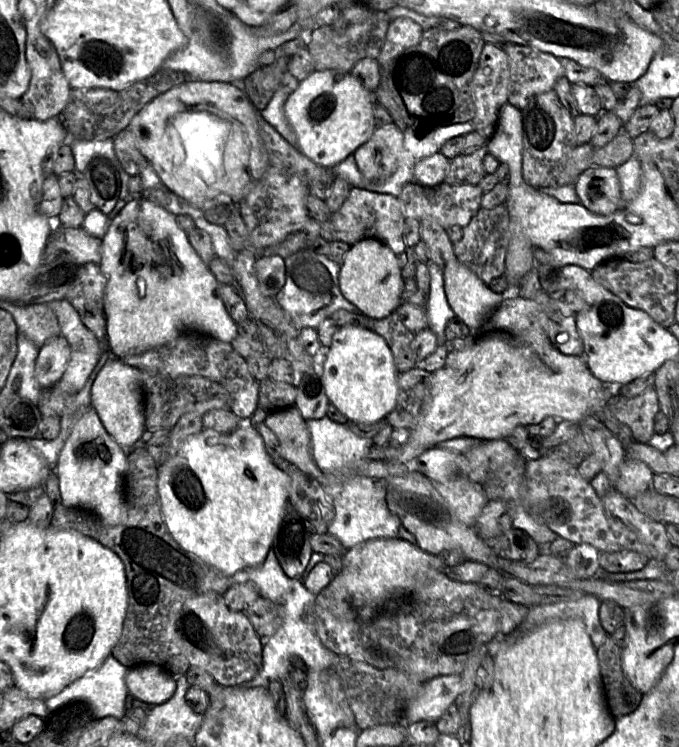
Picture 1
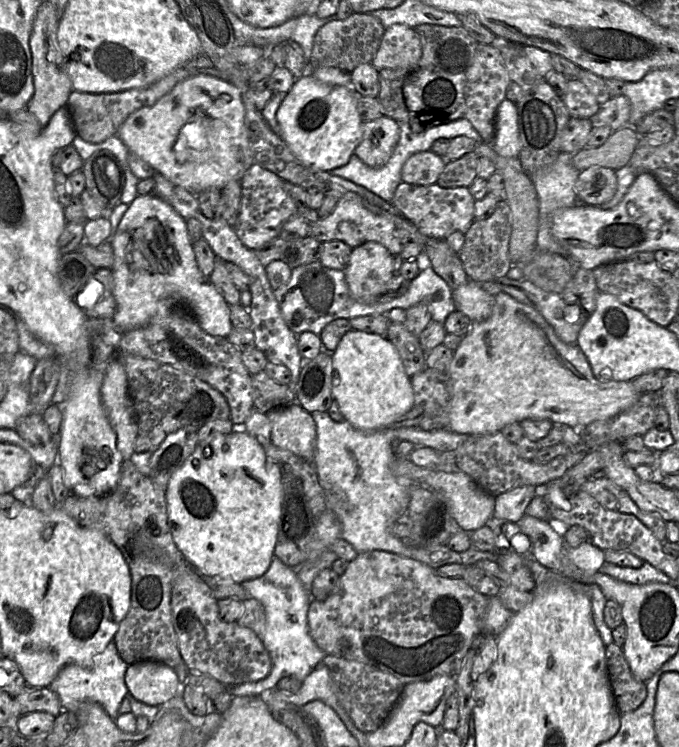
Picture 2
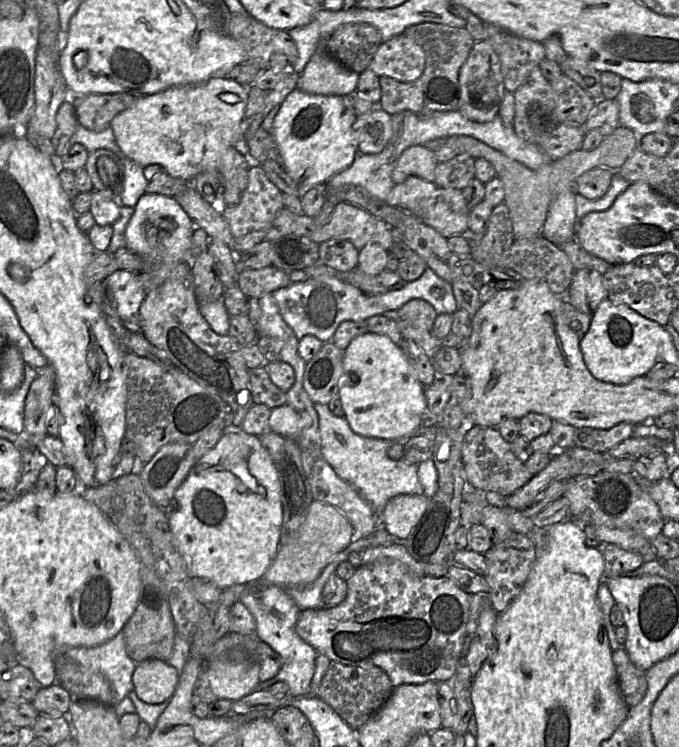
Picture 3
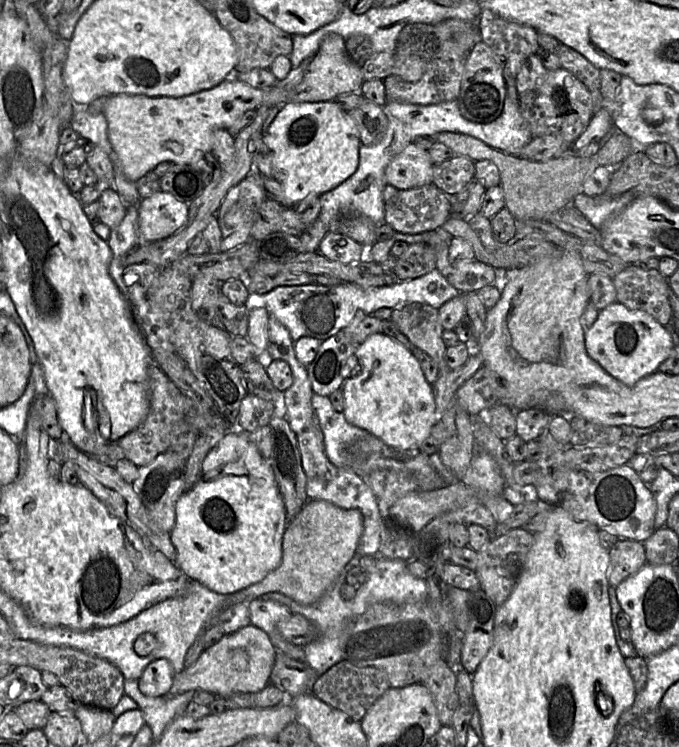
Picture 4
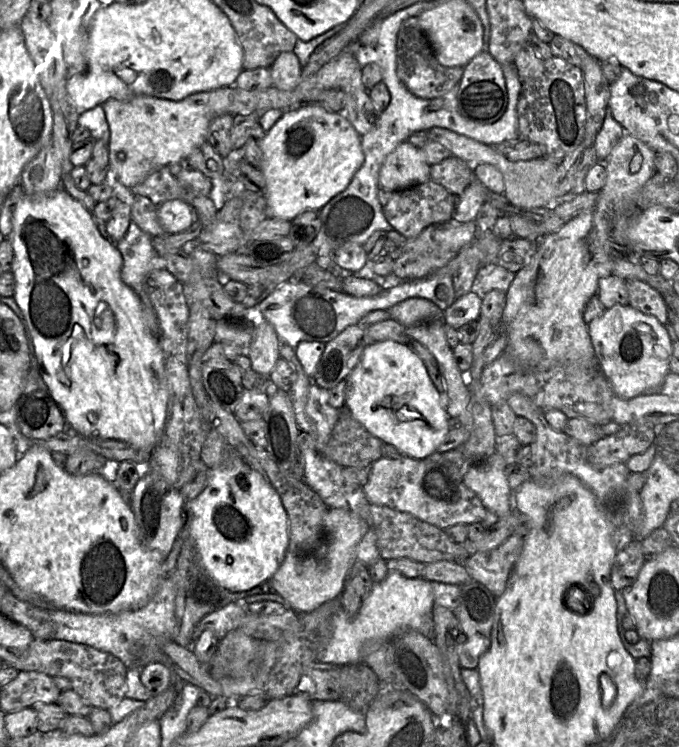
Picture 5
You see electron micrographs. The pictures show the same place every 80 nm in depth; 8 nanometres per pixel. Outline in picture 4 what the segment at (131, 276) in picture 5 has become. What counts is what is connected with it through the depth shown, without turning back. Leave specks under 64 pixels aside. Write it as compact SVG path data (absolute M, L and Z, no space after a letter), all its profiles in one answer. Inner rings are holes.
M127 206L125 217L117 227L111 230L108 240L109 247L113 253L109 273L125 296L127 296L127 286L123 280L124 266L122 265L122 258L141 242L137 206Z

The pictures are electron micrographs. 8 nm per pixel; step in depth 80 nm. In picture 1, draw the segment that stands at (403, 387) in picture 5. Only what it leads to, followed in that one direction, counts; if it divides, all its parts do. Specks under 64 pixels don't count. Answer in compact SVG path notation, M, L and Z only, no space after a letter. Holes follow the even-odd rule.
M342 326L332 338L331 346L325 349L322 382L329 399L349 422L359 424L376 423L392 412L397 402L398 370L392 352L386 341L370 329L355 326Z

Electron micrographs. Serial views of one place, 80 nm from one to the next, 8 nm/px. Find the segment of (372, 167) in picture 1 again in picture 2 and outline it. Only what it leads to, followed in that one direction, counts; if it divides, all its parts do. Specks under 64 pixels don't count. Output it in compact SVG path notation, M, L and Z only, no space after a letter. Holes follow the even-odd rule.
M386 115L363 122L363 138L354 154L370 167L381 167L390 159L399 138L399 124Z

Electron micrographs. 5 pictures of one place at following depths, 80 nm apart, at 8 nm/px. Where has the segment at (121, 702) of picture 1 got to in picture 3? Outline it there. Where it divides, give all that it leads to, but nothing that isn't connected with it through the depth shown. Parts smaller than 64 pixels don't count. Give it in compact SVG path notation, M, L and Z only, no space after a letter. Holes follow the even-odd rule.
M122 630L102 644L72 647L66 649L64 654L109 680L113 690L112 706L116 706L133 690L132 675L137 663L126 652Z

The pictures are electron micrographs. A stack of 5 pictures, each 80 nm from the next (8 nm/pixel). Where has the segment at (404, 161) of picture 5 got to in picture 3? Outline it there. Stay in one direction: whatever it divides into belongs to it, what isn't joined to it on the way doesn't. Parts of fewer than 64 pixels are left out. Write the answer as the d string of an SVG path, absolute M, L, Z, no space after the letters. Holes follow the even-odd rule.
M424 145L411 146L398 159L392 172L392 180L395 184L399 184L411 176L416 176L425 181L434 182L438 164L433 151Z

